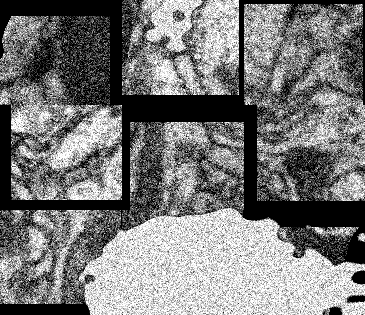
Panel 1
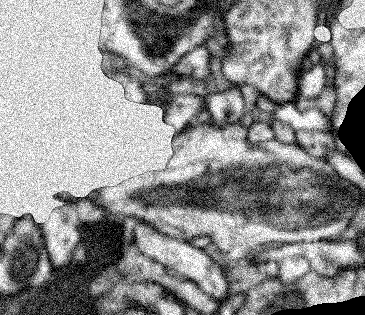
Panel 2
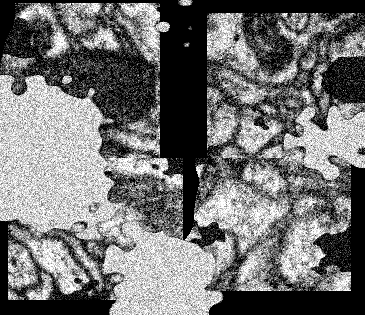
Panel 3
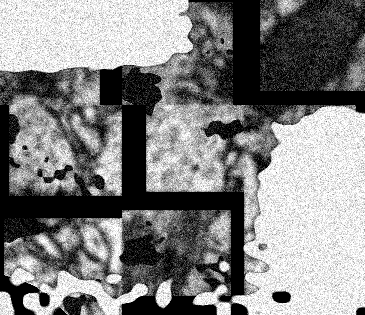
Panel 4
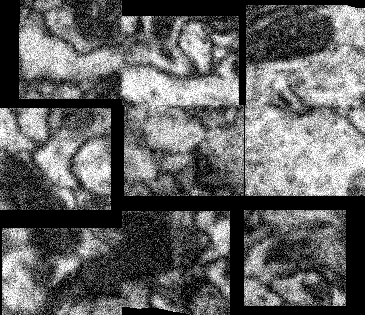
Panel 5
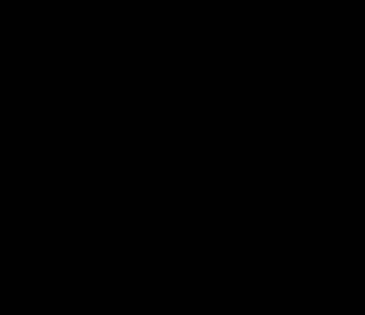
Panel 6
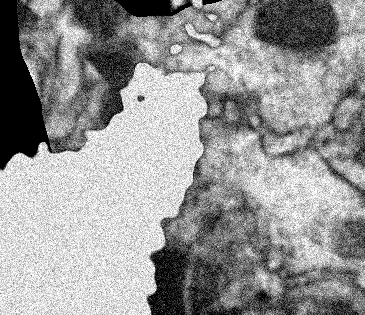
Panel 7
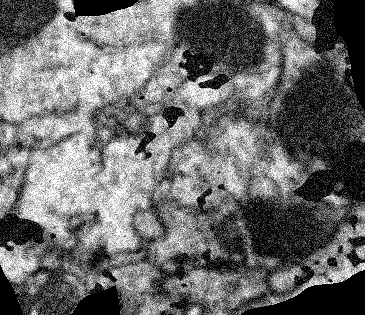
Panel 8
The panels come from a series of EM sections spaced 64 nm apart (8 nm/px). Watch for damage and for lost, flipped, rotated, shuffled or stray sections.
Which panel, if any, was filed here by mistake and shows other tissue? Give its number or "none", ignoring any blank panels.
none

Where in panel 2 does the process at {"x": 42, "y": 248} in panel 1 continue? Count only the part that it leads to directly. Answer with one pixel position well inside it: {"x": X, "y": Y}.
{"x": 291, "y": 269}

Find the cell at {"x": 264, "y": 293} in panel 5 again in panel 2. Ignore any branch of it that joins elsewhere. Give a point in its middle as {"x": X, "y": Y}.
{"x": 192, "y": 262}

